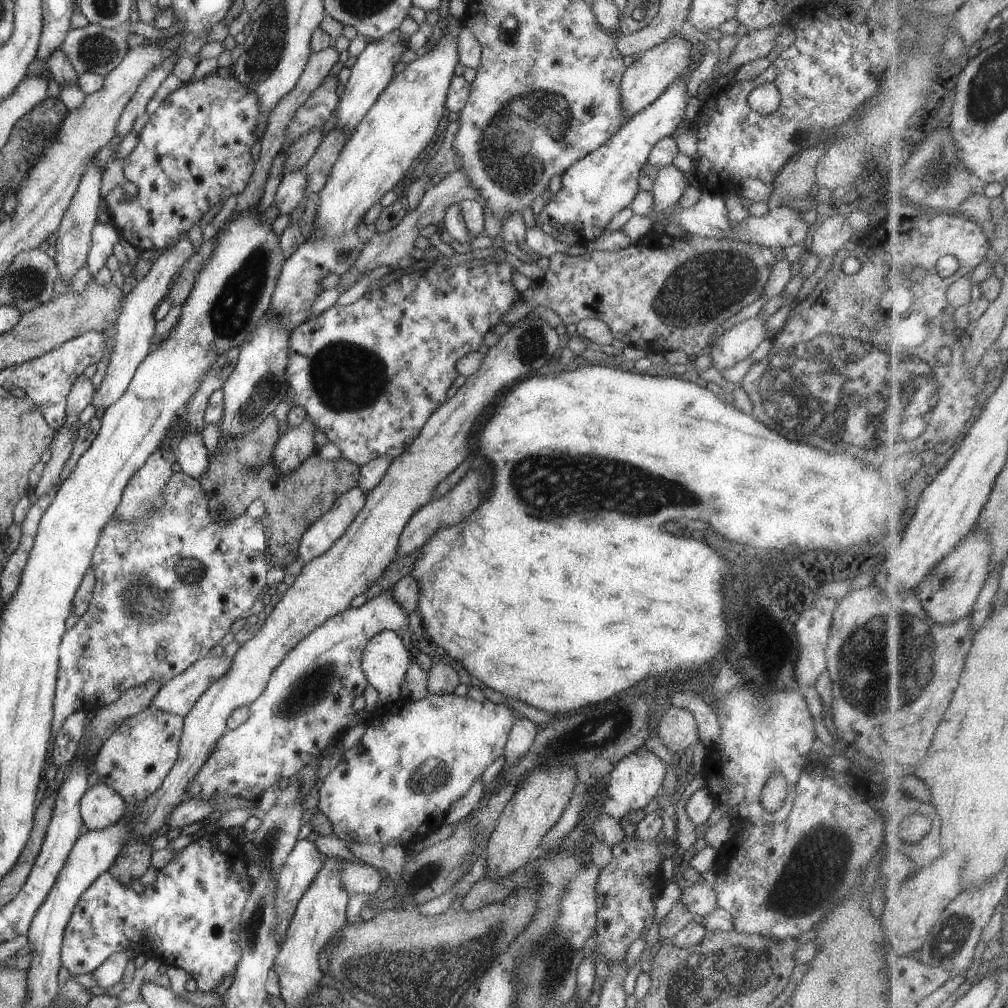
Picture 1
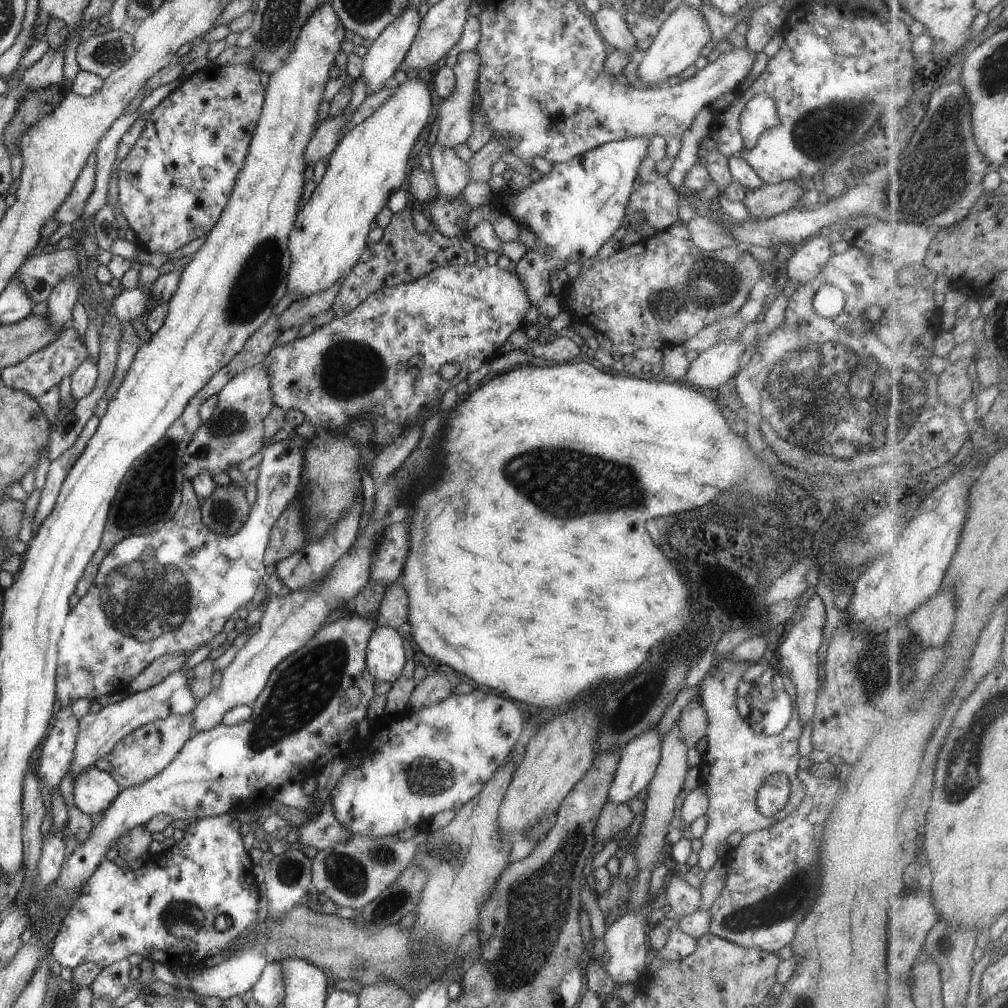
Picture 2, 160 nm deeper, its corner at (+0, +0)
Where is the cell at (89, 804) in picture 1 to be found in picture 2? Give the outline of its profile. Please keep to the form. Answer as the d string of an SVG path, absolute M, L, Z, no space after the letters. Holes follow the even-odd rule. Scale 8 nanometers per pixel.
M91 765L74 778L73 804L81 814L92 817L103 809L107 810L119 791L109 773Z

